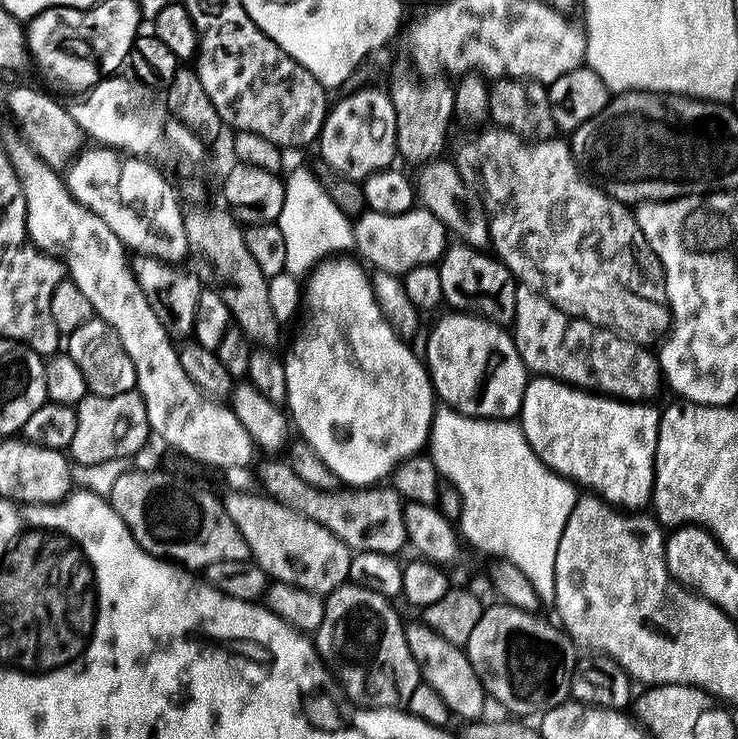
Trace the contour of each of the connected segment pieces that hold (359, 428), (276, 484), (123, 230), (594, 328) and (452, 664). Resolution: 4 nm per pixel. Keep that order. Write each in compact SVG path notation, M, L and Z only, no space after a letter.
M336 254L331 258L323 259L306 276L306 283L302 288L302 319L299 321L300 329L296 332L296 337L292 340L292 349L288 356L283 357L284 369L286 370L286 394L288 403L286 411L291 423L298 431L299 439L304 440L315 450L318 458L330 466L330 470L336 475L340 482L380 482L383 478L391 477L392 471L400 465L403 460L423 453L425 451L428 435L432 429L432 416L438 407L438 397L432 390L432 380L428 377L428 370L425 361L419 355L416 356L408 349L409 345L401 340L398 333L382 318L382 310L378 310L378 302L374 298L372 281L369 273L364 273L363 263L355 264L352 260L347 260L348 256Z
M264 458L260 465L257 463L256 476L260 479L259 487L267 495L273 496L280 504L290 506L290 510L298 510L298 514L306 514L306 518L314 518L318 526L326 526L330 534L334 534L347 548L357 552L381 552L387 556L400 554L408 544L408 534L406 532L406 518L404 517L405 501L391 486L337 486L335 488L319 488L310 482L305 482L303 478L298 478L294 474L292 467L288 465L284 458Z
M88 147L71 157L68 172L63 173L64 182L73 198L98 214L102 222L114 230L125 249L169 262L183 261L183 256L187 257L189 250L182 200L177 189L175 192L171 182L156 169L159 167L147 158L115 148Z
M525 284L516 285L516 305L510 331L518 354L529 373L549 376L577 388L629 402L655 401L655 396L659 394L660 388L662 389L660 361L657 353L648 349L651 347L629 340L627 336L614 332L611 328L585 320L583 316L570 316L557 304L551 304L541 293L533 292Z
M423 622L405 623L404 633L406 634L406 646L410 646L410 654L414 654L414 662L418 662L421 681L434 686L434 690L438 690L442 700L450 706L453 717L461 716L461 721L464 722L481 719L485 715L486 693L478 678L476 668L470 666L467 651L459 644L446 642L446 638L438 634L438 630L432 630Z

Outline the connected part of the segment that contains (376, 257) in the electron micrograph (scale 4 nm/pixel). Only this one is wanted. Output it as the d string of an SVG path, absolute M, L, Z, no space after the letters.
M419 206L402 214L378 214L365 210L355 217L352 230L355 251L360 251L365 256L363 259L381 272L403 274L414 266L436 264L450 243L450 233L444 224Z

